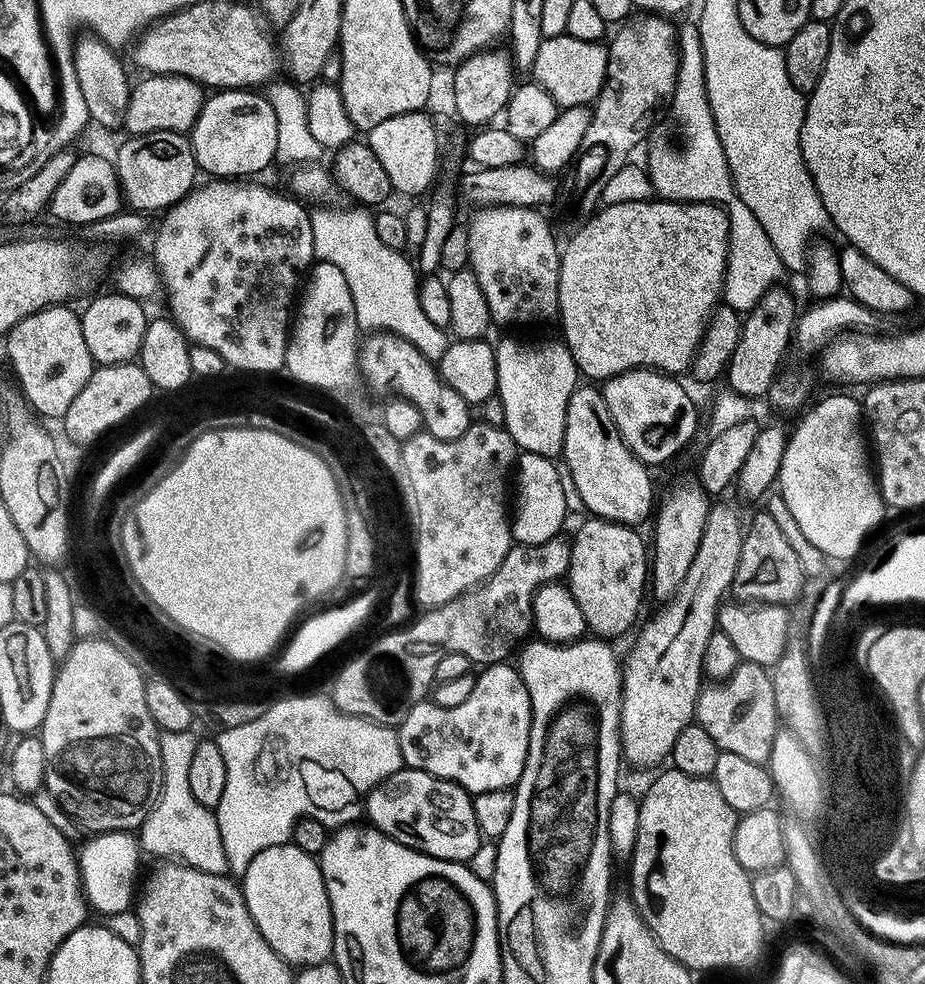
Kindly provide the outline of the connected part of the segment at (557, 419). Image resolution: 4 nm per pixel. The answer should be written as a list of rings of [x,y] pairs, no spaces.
[[[512,338],[495,345],[497,397],[504,412],[503,425],[525,452],[555,459],[563,453],[567,406],[580,382],[577,364],[563,341],[530,344]]]

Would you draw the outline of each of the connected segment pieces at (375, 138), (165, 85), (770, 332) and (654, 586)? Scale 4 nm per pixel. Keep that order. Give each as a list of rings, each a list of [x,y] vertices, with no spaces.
[[[427,111],[408,112],[386,118],[366,134],[366,143],[373,150],[387,177],[393,193],[404,196],[420,196],[432,184],[436,176],[436,163],[440,160],[440,140]]]
[[[147,75],[142,79],[131,87],[123,129],[133,136],[159,131],[189,133],[206,99],[203,86],[180,75]]]
[[[784,286],[773,288],[760,299],[758,306],[743,317],[740,325],[738,347],[730,358],[726,373],[726,384],[729,389],[742,396],[767,397],[771,384],[775,382],[785,363],[783,360],[788,352],[788,344],[790,348],[793,343],[797,317],[796,300]]]
[[[696,478],[674,485],[664,497],[659,497],[652,540],[650,536],[650,592],[660,602],[671,600],[678,586],[682,586],[686,570],[690,570],[690,562],[694,562],[694,554],[698,554],[698,542],[702,542],[709,507],[710,496]]]

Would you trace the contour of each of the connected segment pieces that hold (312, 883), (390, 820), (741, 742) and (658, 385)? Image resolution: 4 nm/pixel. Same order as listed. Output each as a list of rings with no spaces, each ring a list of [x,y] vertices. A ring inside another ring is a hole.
[[[293,842],[267,847],[266,850],[262,850],[252,859],[248,869],[242,873],[242,880],[244,880],[244,893],[242,893],[243,902],[245,906],[248,907],[248,912],[254,918],[254,922],[258,926],[262,938],[266,938],[266,942],[270,942],[270,946],[274,951],[276,951],[282,959],[287,960],[289,965],[307,966],[310,964],[322,964],[332,956],[332,911],[330,910],[326,886],[324,885],[322,874],[320,873],[320,866],[315,855],[304,852]]]
[[[407,766],[400,767],[368,793],[366,820],[400,844],[439,860],[468,862],[482,843],[470,793],[454,782]]]
[[[742,662],[734,674],[723,682],[716,682],[713,688],[705,687],[696,703],[695,723],[700,724],[721,752],[739,754],[750,758],[750,762],[764,764],[771,754],[771,746],[778,729],[775,710],[774,686],[769,669],[761,664]]]
[[[655,368],[626,370],[622,374],[603,381],[602,393],[605,398],[606,408],[610,412],[614,426],[619,430],[621,438],[629,450],[640,459],[641,463],[647,466],[664,464],[667,460],[674,459],[691,442],[692,435],[696,432],[698,407],[694,401],[690,401],[681,381],[675,375],[658,372]]]

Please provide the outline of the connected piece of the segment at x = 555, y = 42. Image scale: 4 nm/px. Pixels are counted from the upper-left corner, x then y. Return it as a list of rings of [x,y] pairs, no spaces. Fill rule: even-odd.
[[[567,34],[543,39],[530,71],[531,79],[554,100],[561,110],[591,105],[607,78],[608,48],[601,41],[583,41]]]

